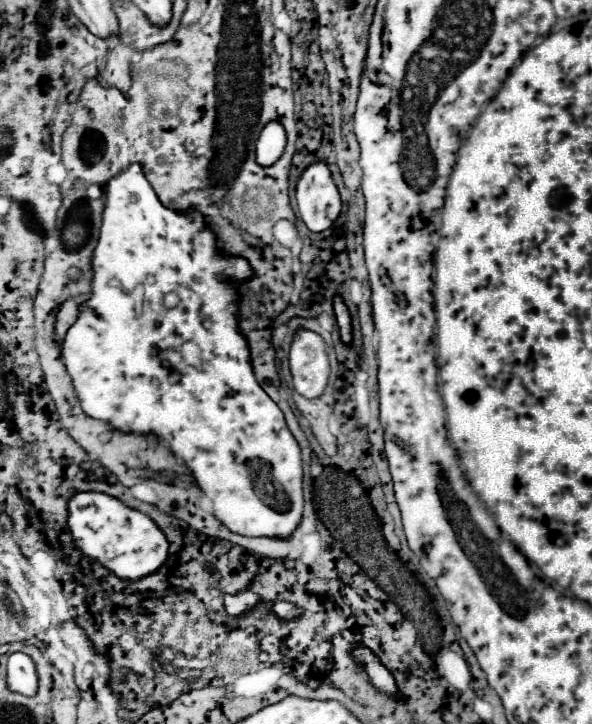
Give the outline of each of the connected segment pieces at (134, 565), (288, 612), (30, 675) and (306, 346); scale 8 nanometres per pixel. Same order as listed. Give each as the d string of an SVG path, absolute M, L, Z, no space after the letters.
M74 493L68 499L68 529L84 557L88 557L92 563L100 563L104 569L124 581L148 577L168 561L168 539L160 527L148 515L130 509L106 493Z
M284 601L274 603L272 611L274 611L278 617L296 617L296 613L298 613L298 609L294 609L292 603L284 603Z
M12 653L7 662L7 683L10 691L28 697L36 696L38 673L34 661L26 653Z
M298 331L290 349L290 371L294 389L312 399L320 397L330 375L326 345L320 335L312 331Z

